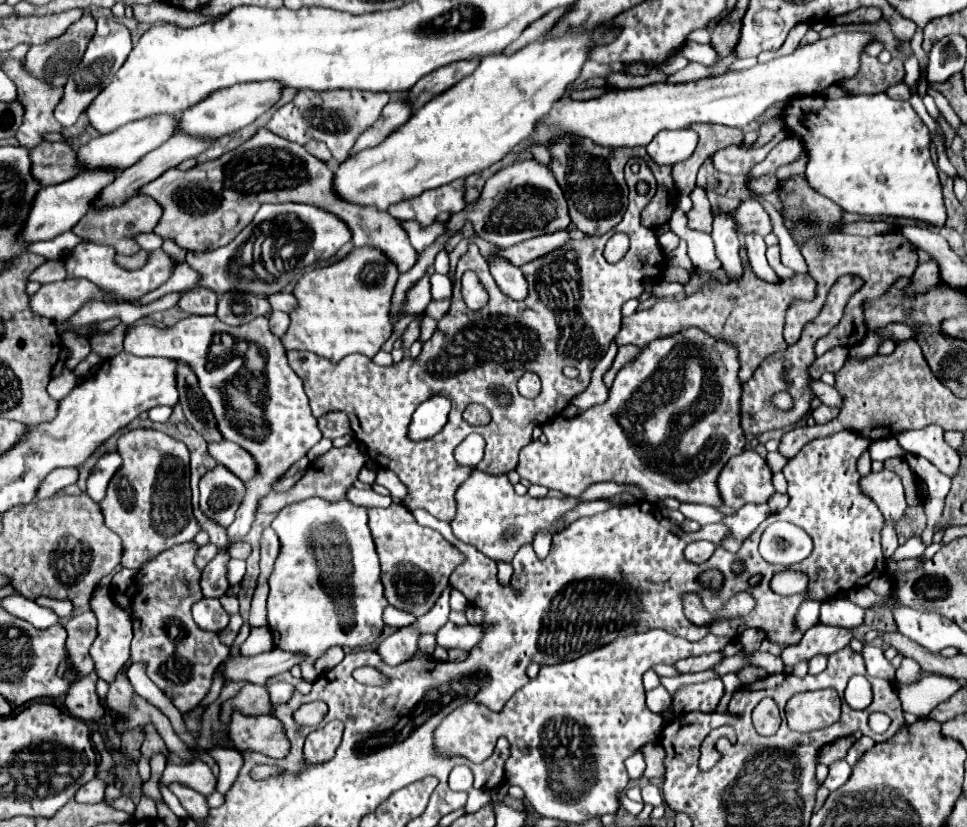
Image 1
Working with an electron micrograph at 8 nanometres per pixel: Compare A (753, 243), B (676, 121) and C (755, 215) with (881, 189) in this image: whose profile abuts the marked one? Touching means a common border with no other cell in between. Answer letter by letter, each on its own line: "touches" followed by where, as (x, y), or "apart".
A: apart
B: touches (803, 95)
C: apart

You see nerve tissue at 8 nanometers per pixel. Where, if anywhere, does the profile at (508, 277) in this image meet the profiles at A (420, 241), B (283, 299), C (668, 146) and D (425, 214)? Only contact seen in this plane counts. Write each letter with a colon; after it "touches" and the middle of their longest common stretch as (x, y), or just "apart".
A: apart
B: apart
C: apart
D: apart

